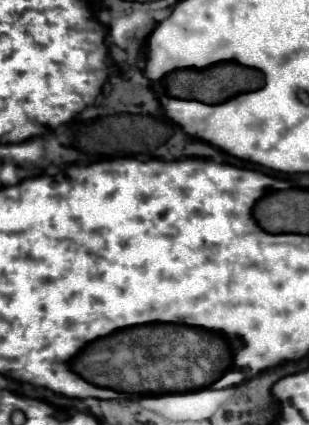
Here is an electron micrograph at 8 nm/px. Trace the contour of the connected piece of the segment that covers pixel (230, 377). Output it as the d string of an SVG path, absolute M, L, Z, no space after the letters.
M232 369L225 373L223 377L217 380L213 385L210 386L211 389L224 389L230 388L232 386L238 385L247 379L246 374L241 370Z

